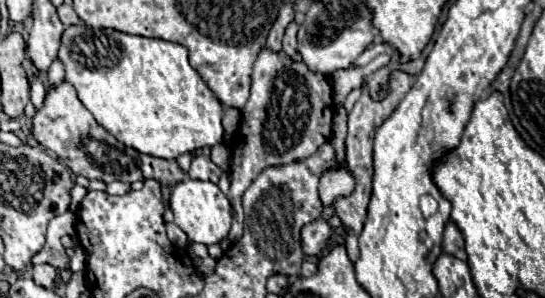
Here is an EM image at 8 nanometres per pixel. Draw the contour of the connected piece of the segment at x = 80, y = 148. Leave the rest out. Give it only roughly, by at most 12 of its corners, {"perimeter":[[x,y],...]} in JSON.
{"perimeter":[[69,82],[47,90],[33,134],[73,174],[105,184],[155,178],[177,160],[121,144]]}

